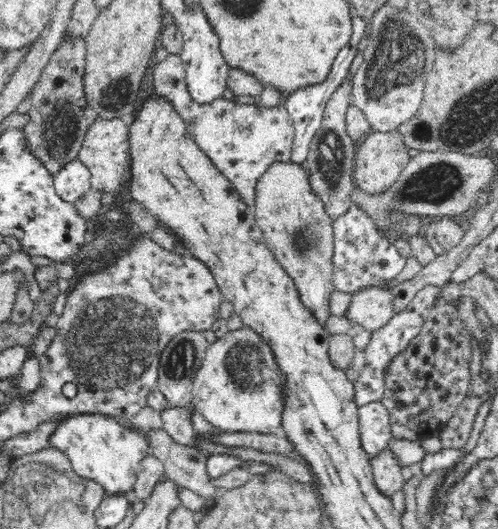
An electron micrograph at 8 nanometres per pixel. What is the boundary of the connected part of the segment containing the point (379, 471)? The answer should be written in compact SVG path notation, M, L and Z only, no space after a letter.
M390 449L382 451L370 461L372 473L374 476L374 484L381 494L391 499L404 486L404 480L401 475L402 466L393 456Z

